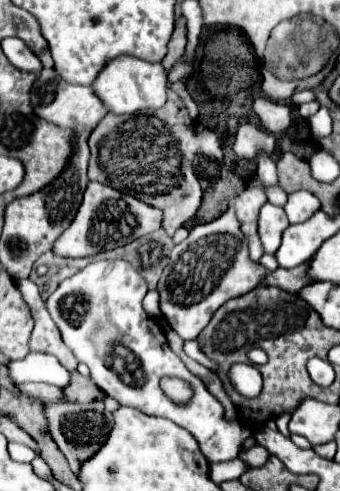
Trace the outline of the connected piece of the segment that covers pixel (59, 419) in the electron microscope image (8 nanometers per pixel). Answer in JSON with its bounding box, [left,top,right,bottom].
[17,382,113,472]

